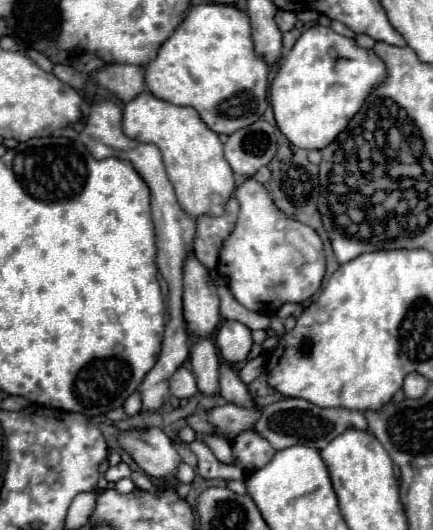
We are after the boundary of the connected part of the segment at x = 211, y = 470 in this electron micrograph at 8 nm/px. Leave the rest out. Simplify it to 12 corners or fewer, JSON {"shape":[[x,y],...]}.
{"shape":[[193,441],[203,479],[243,479],[235,465],[219,463],[205,443]]}

